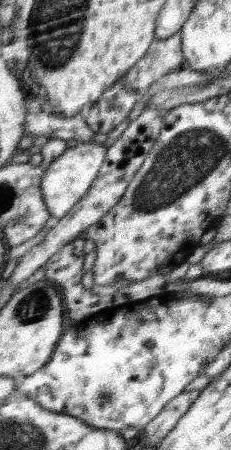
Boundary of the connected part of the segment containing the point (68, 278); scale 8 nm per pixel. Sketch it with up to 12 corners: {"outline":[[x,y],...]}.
{"outline":[[86,239],[72,240],[45,263],[61,286],[70,323],[113,305],[81,284]]}

